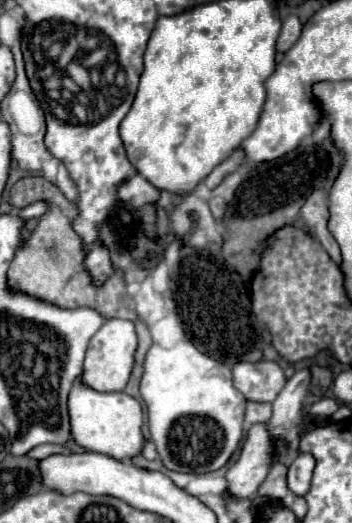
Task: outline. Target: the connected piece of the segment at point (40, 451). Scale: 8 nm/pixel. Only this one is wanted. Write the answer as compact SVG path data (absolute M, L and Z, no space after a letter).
M41 444L41 446L35 446L33 450L27 452L29 458L35 458L35 460L41 460L41 458L47 458L51 454L57 454L57 452L63 452L63 454L69 454L67 448L63 446L55 446L55 444Z

